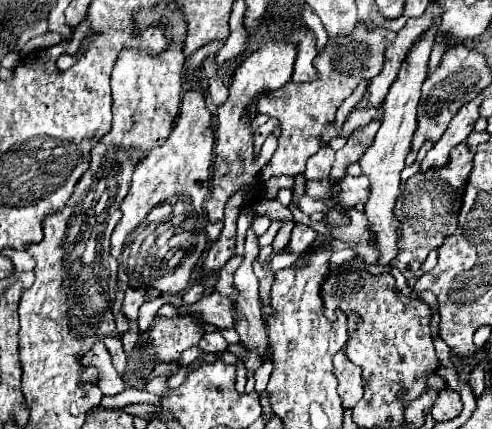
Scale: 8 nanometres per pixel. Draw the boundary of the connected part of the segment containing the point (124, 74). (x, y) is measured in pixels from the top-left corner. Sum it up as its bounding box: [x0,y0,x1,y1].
[105,45,185,155]

